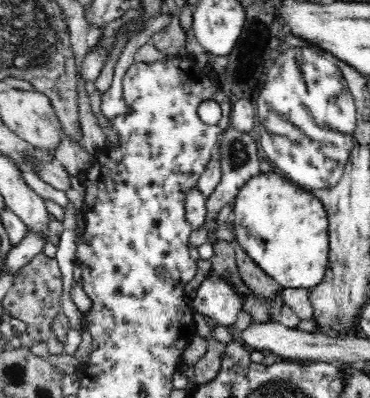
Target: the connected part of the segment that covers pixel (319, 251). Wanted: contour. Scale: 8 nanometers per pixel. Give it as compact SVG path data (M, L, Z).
M273 171L250 177L233 200L234 242L284 288L310 288L324 282L330 265L327 211L310 191Z

